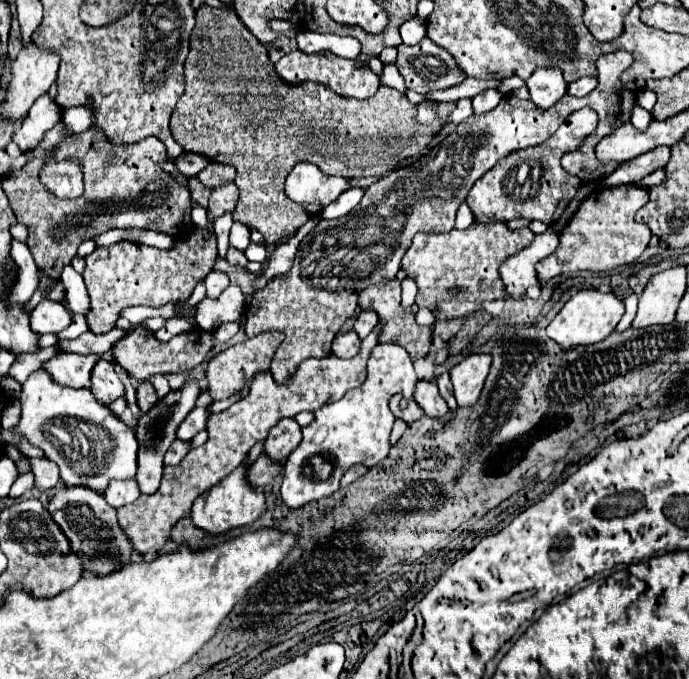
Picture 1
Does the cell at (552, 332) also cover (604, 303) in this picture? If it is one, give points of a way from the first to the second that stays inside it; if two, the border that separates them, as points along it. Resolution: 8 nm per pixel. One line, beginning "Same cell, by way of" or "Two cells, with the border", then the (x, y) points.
Same cell, by way of (575, 321)

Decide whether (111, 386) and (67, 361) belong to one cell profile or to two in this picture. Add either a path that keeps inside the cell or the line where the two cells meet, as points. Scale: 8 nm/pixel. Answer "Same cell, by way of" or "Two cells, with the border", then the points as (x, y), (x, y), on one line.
Two cells, with the border (90, 389), (91, 372), (93, 366), (95, 366), (96, 361), (101, 358)

